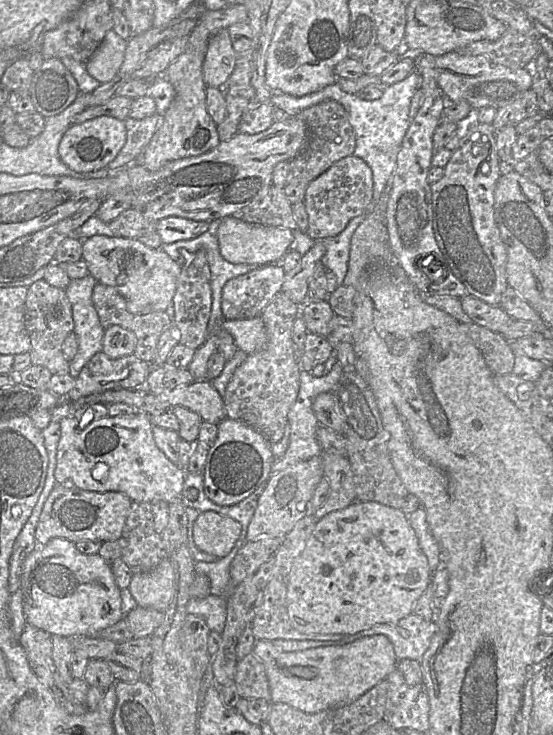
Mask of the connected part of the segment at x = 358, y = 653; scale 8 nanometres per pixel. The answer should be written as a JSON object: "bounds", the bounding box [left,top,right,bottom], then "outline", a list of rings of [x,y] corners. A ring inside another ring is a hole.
{"bounds":[252,635,397,714],"outline":[[[384,635],[358,639],[343,646],[283,652],[270,640],[257,640],[252,654],[264,665],[270,702],[288,704],[308,714],[351,704],[397,668],[394,647]]]}

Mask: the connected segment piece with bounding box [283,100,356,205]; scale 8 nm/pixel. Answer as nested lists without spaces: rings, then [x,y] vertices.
[[[326,100],[302,110],[297,116],[307,126],[308,139],[302,151],[289,161],[290,176],[285,184],[284,193],[292,205],[302,202],[311,181],[329,169],[340,159],[351,156],[356,146],[349,113],[342,104],[335,100]]]

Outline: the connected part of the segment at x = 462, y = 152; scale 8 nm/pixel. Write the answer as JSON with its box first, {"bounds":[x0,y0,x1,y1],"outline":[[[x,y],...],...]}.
{"bounds":[431,124,508,306],"outline":[[[477,124],[461,138],[458,147],[444,167],[444,176],[431,184],[432,227],[444,263],[453,275],[465,286],[467,293],[491,306],[499,306],[508,287],[506,275],[506,247],[494,216],[494,191],[500,178],[499,156],[496,148],[497,131],[491,124]]]}

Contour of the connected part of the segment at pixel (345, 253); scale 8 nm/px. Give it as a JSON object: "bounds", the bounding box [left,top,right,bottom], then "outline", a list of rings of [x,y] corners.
{"bounds":[321,209,370,286],"outline":[[[370,209],[351,219],[346,228],[338,235],[321,240],[325,246],[325,254],[321,262],[327,271],[331,271],[335,274],[337,286],[343,283],[348,270],[353,234],[358,226],[365,220],[369,211]]]}

